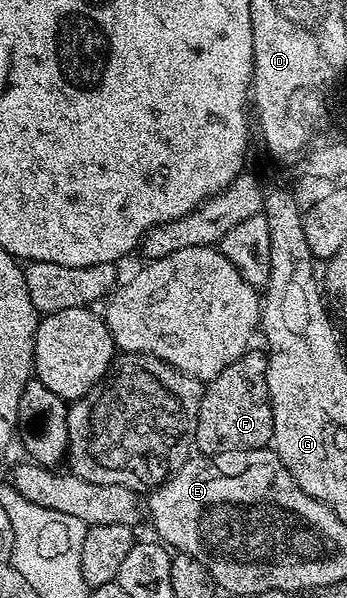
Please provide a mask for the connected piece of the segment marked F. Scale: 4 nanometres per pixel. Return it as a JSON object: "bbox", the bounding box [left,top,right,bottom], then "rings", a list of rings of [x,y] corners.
{"bbox":[193,349,273,455],"rings":[[[248,349],[206,383],[195,417],[193,446],[200,455],[262,450],[273,439],[273,408],[267,383],[267,354]]]}

